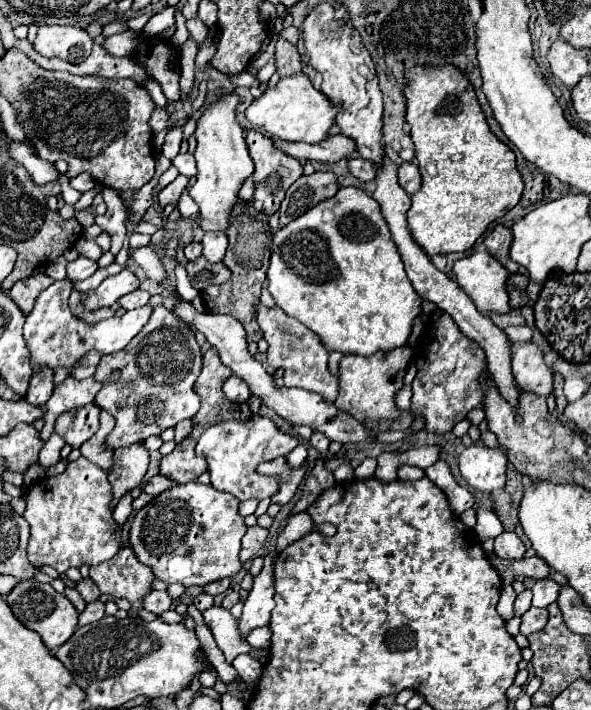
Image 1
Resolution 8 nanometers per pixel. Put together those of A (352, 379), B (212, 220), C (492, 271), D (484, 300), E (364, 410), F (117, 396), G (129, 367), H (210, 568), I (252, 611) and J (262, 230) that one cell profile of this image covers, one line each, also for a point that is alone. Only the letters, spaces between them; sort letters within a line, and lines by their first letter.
A E
B
C D
F G
H
I
J

